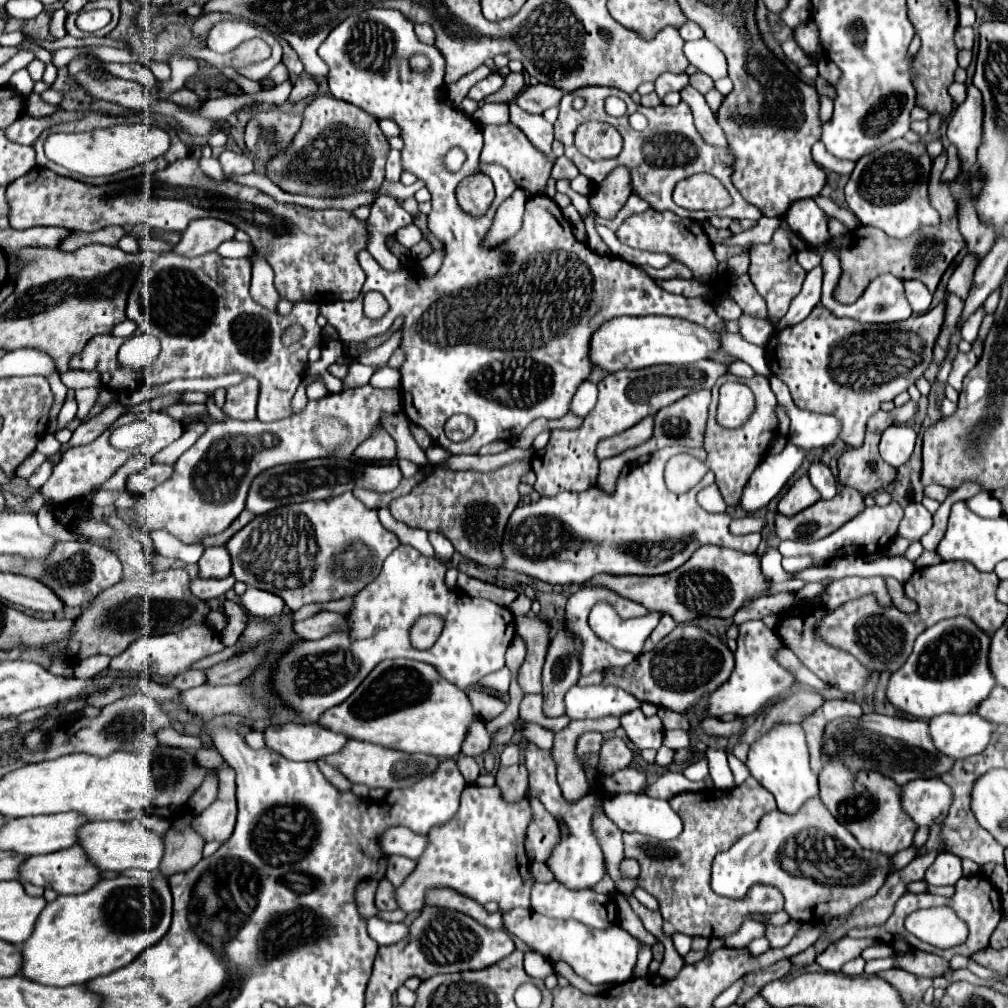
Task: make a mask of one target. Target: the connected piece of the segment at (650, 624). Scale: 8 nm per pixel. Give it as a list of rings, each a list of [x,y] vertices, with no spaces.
[[[598,601],[590,611],[590,627],[600,639],[622,651],[636,651],[642,655],[648,635],[660,621],[660,613],[648,613],[646,617],[622,619],[608,601]]]

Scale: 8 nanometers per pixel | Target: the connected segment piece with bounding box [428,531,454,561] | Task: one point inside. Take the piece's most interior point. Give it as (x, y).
(444, 550)

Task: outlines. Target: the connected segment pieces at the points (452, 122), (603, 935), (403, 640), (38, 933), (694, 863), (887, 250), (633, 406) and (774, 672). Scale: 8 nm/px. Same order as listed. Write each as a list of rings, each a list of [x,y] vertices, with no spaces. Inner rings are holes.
[[[366,9],[362,13],[350,15],[340,25],[332,29],[332,33],[326,37],[326,41],[320,45],[318,55],[326,61],[330,67],[328,71],[328,85],[330,93],[336,99],[348,101],[356,107],[362,107],[374,117],[392,119],[402,129],[404,149],[402,149],[402,167],[404,171],[414,173],[418,179],[422,179],[432,195],[432,211],[428,215],[428,225],[434,231],[434,237],[444,243],[444,263],[440,271],[432,279],[418,277],[414,267],[400,265],[398,271],[388,273],[384,271],[376,259],[368,251],[360,251],[360,265],[366,271],[366,283],[362,287],[362,293],[358,299],[346,303],[324,303],[320,305],[320,313],[328,319],[328,323],[338,331],[340,339],[344,343],[350,341],[364,341],[376,335],[384,335],[392,321],[402,313],[404,315],[404,335],[402,335],[402,349],[406,351],[406,361],[402,365],[402,405],[408,419],[432,437],[436,445],[446,449],[452,455],[474,455],[478,449],[486,443],[504,439],[512,441],[516,435],[520,435],[536,417],[546,419],[560,419],[570,411],[572,397],[582,381],[586,381],[596,367],[590,359],[590,337],[598,331],[600,325],[606,321],[620,317],[620,315],[650,315],[650,313],[662,313],[666,317],[680,317],[692,323],[698,323],[702,327],[708,327],[722,337],[722,351],[728,355],[748,363],[756,373],[770,375],[764,349],[758,345],[750,345],[740,335],[732,335],[724,329],[722,319],[716,315],[710,301],[704,299],[690,299],[684,295],[674,295],[658,287],[640,267],[616,257],[616,255],[598,255],[588,245],[576,241],[570,221],[564,219],[562,211],[556,207],[556,203],[548,195],[534,195],[526,201],[526,213],[522,229],[506,239],[504,243],[496,247],[484,247],[484,237],[492,227],[494,213],[498,205],[512,195],[516,189],[514,179],[504,167],[491,164],[485,169],[485,174],[494,181],[496,197],[492,201],[492,207],[488,209],[488,215],[480,219],[472,219],[470,215],[464,215],[456,203],[454,191],[456,185],[476,173],[482,171],[479,156],[484,141],[481,128],[464,113],[460,113],[456,107],[448,105],[440,99],[440,89],[444,85],[444,69],[446,61],[440,53],[440,49],[424,47],[424,43],[414,35],[414,23],[406,19],[404,13],[396,9]],[[422,51],[432,59],[432,71],[428,75],[420,75],[420,72],[411,70],[410,57]],[[458,145],[466,151],[466,161],[460,171],[448,173],[442,167],[442,155],[448,151],[448,147]],[[548,253],[548,261],[536,261],[538,255]],[[368,291],[382,291],[384,299],[388,301],[388,317],[384,319],[370,319],[364,315],[362,301]],[[452,415],[468,415],[476,423],[476,431],[470,439],[454,443],[444,435],[444,423]]]
[[[514,909],[512,913],[504,915],[504,925],[508,927],[508,933],[522,939],[536,953],[540,953],[552,963],[558,961],[568,963],[576,975],[584,977],[592,985],[628,981],[632,977],[632,969],[638,961],[638,953],[642,947],[642,943],[622,927],[614,925],[604,931],[596,931],[576,921],[562,921],[562,919],[536,915],[532,909]]]
[[[400,545],[384,561],[380,575],[356,595],[354,605],[348,613],[348,621],[352,623],[350,631],[332,633],[332,635],[328,635],[320,641],[304,641],[304,643],[294,645],[286,655],[282,655],[276,671],[272,675],[274,689],[282,695],[282,699],[290,707],[300,711],[304,719],[318,721],[324,711],[346,701],[354,693],[354,689],[366,679],[366,675],[384,659],[406,657],[406,659],[430,663],[440,671],[440,675],[444,675],[444,679],[458,685],[460,689],[474,687],[476,683],[480,683],[480,679],[484,675],[502,669],[506,647],[510,645],[510,641],[516,635],[514,615],[506,607],[500,607],[500,605],[496,605],[488,599],[470,597],[466,593],[448,589],[444,585],[444,575],[446,575],[446,567],[438,559],[428,559],[428,557],[420,555],[414,547]],[[422,615],[438,615],[438,617],[444,619],[444,631],[440,633],[436,643],[430,649],[424,649],[424,651],[416,649],[410,643],[410,627]]]
[[[120,875],[114,879],[102,879],[88,893],[58,895],[58,899],[54,899],[44,907],[32,937],[28,939],[28,943],[22,945],[24,965],[20,973],[32,981],[38,981],[42,985],[54,985],[54,987],[90,983],[96,977],[126,967],[144,949],[158,943],[166,935],[170,927],[170,919],[172,919],[172,893],[166,877],[160,875],[152,879],[134,879],[134,877]]]
[[[754,777],[730,791],[704,789],[698,793],[680,793],[670,799],[680,815],[684,831],[674,841],[656,841],[636,833],[624,833],[624,855],[640,863],[640,887],[660,901],[664,933],[684,933],[690,937],[726,939],[734,935],[752,913],[774,913],[784,907],[784,897],[776,887],[756,885],[744,899],[728,899],[710,889],[710,863],[716,853],[728,850],[736,839],[758,827],[764,813],[776,809],[774,795]]]
[[[942,151],[942,155],[938,155],[934,159],[932,165],[932,175],[930,175],[930,199],[932,199],[932,207],[936,207],[936,211],[940,213],[940,227],[928,227],[928,231],[920,231],[920,235],[912,235],[912,239],[892,239],[888,235],[884,235],[884,231],[876,229],[876,227],[858,227],[856,231],[850,231],[848,235],[844,235],[844,239],[838,239],[836,243],[826,243],[824,247],[814,249],[818,255],[822,255],[830,245],[832,247],[840,247],[840,259],[842,259],[842,277],[838,281],[836,287],[836,299],[840,303],[854,303],[858,299],[858,295],[864,291],[864,287],[868,285],[868,281],[872,281],[872,277],[880,275],[880,271],[890,271],[892,275],[896,275],[898,279],[906,281],[906,279],[918,279],[922,281],[932,293],[936,289],[936,285],[940,283],[940,277],[944,275],[944,271],[948,269],[948,265],[952,263],[952,259],[966,247],[966,241],[962,237],[962,233],[958,231],[958,203],[956,203],[956,195],[952,193],[952,183],[956,183],[956,179],[952,181],[942,181],[942,171],[946,167],[946,151]]]
[[[700,361],[692,365],[660,365],[638,371],[618,371],[608,375],[598,383],[598,403],[584,417],[584,423],[576,431],[556,429],[548,445],[542,451],[536,451],[532,457],[532,471],[536,473],[534,489],[540,495],[556,495],[558,491],[588,491],[598,481],[600,459],[596,457],[596,447],[602,439],[614,437],[630,427],[634,427],[646,415],[658,413],[662,407],[676,403],[688,393],[700,389],[712,389],[720,375],[728,373],[728,363],[718,361]]]
[[[746,621],[740,625],[740,635],[738,635],[738,649],[736,649],[736,667],[728,679],[728,683],[724,683],[724,687],[720,687],[720,691],[714,691],[712,699],[708,699],[708,711],[712,717],[720,717],[724,713],[732,713],[738,717],[748,717],[748,715],[758,715],[766,709],[766,705],[778,703],[782,701],[786,695],[790,695],[790,689],[796,689],[800,683],[798,679],[776,661],[776,653],[782,651],[784,645],[780,641],[780,637],[776,635],[774,629],[766,627],[762,621]]]

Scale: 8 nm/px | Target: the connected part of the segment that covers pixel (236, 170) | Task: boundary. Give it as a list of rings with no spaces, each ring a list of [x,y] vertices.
[[[224,151],[220,157],[218,157],[220,165],[222,165],[222,171],[228,173],[228,175],[246,175],[254,169],[254,163],[252,159],[244,157],[244,155],[238,155],[234,151]]]

